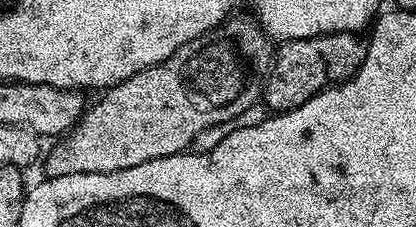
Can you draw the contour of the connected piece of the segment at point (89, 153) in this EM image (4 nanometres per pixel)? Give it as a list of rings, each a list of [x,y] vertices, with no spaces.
[[[228,17],[220,26],[214,26],[201,37],[185,43],[173,56],[156,66],[138,70],[129,80],[111,87],[102,95],[96,106],[88,105],[85,113],[73,129],[42,159],[43,174],[48,178],[70,174],[104,174],[121,172],[161,156],[184,153],[194,138],[205,128],[212,128],[222,121],[245,112],[260,101],[265,76],[273,65],[273,40],[259,26],[258,21],[247,18]]]

